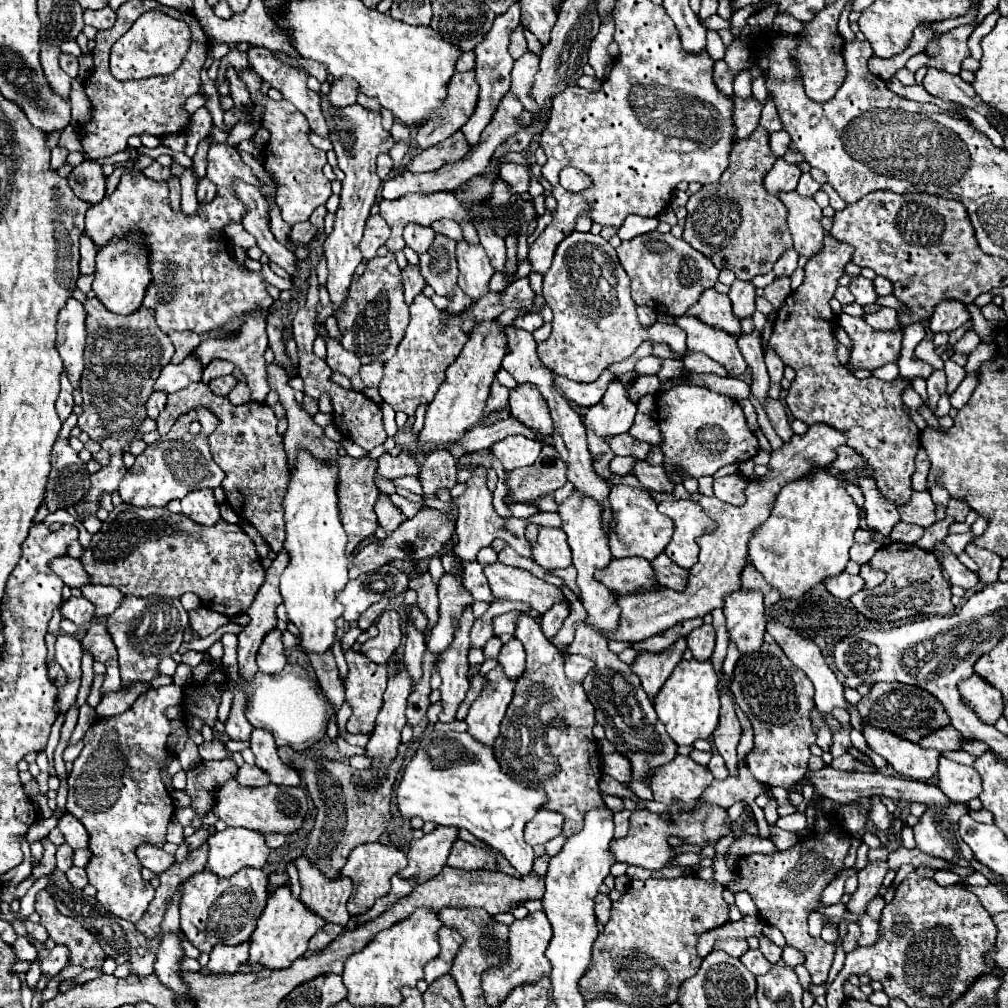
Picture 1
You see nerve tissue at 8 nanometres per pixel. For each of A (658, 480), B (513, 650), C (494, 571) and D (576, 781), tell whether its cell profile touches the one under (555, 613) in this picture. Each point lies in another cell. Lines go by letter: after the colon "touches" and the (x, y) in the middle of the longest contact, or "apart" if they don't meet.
A: apart
B: apart
C: touches (553, 604)
D: touches (543, 632)

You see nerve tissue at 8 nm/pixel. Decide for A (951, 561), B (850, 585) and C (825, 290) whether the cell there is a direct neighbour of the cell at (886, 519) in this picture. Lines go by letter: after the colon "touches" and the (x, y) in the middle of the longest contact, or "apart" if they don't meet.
A: apart
B: apart
C: touches (880, 492)

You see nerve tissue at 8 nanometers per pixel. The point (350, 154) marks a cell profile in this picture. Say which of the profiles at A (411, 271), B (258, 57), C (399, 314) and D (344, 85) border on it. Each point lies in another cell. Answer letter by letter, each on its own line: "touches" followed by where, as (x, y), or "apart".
A: apart
B: touches (323, 115)
C: touches (346, 297)
D: touches (329, 103)

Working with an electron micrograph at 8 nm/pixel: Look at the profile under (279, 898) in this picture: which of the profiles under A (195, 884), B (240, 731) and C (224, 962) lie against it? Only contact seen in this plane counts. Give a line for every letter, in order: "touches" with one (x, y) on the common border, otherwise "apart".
A: touches (259, 916)
B: apart
C: touches (248, 952)

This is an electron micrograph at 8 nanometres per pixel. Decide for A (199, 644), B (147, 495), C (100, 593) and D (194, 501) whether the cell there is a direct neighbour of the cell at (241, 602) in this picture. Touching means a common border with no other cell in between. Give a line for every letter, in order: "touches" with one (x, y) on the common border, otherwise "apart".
A: apart
B: touches (143, 506)
C: touches (110, 585)
D: touches (199, 522)

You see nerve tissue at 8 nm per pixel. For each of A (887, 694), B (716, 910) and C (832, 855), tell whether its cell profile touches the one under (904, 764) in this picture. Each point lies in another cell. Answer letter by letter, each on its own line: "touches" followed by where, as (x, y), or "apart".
A: touches (892, 733)
B: apart
C: apart

